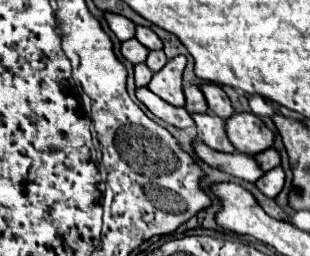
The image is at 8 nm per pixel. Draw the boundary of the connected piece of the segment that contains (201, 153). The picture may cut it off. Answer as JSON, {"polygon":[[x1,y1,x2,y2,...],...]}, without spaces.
{"polygon":[[194,138,192,148,196,152,196,156,200,160,204,160,206,164,210,164,212,168,218,168,230,176,242,178,246,182,256,182,264,172,260,170,260,166,254,162,252,156,242,154,242,152,232,152,232,154,224,154,224,152,216,152,208,146,204,146,204,142,200,142,198,138]]}

